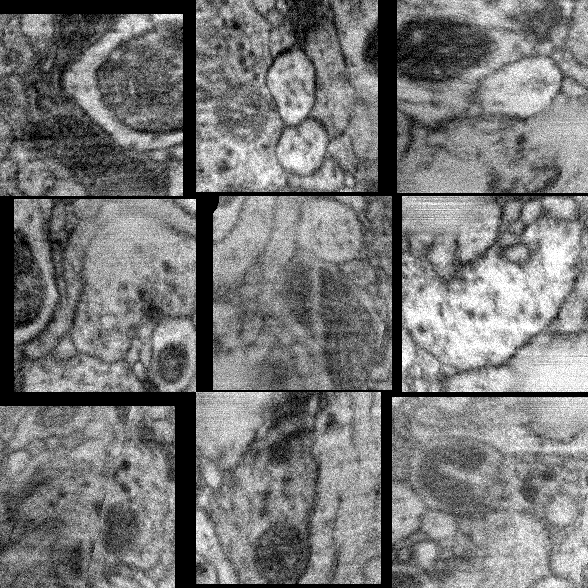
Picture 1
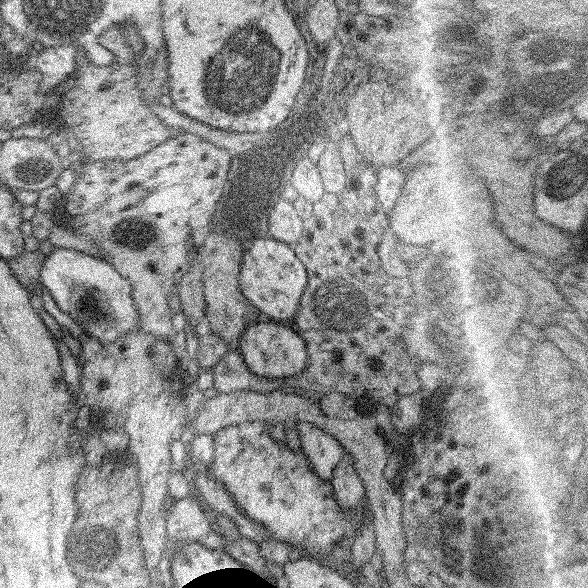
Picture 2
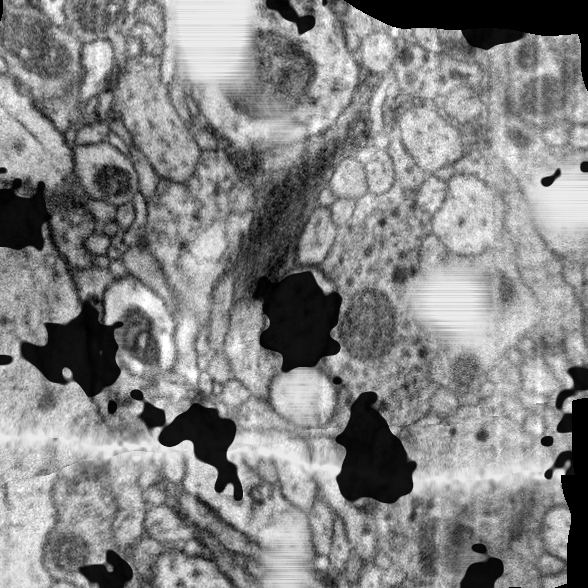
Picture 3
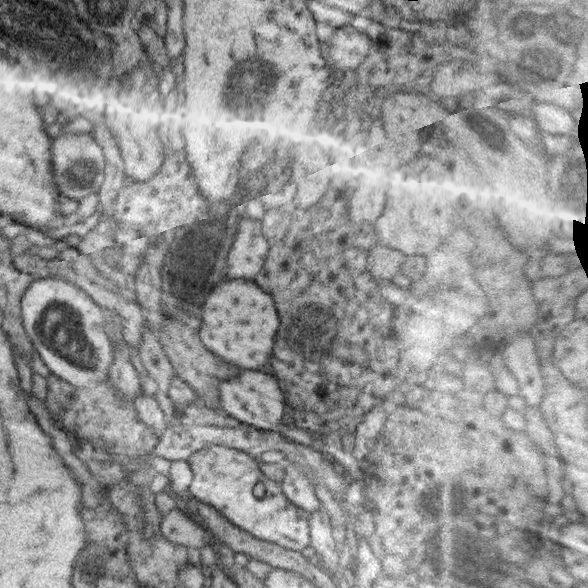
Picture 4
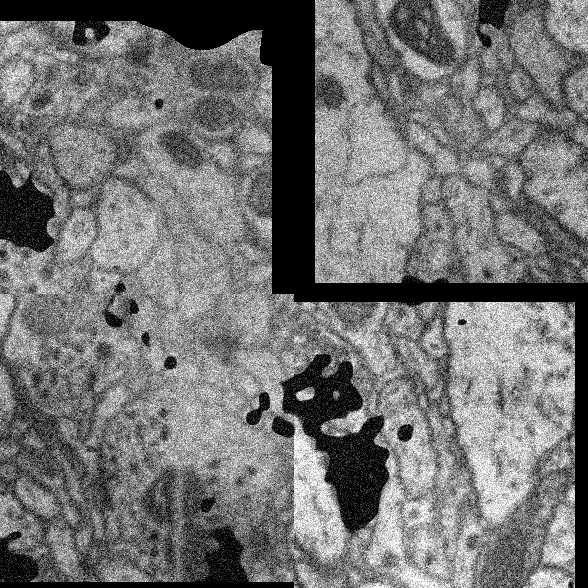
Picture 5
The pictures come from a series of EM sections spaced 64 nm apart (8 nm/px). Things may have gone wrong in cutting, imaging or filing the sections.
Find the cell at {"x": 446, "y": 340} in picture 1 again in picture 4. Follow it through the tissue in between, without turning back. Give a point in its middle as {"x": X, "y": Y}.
{"x": 223, "y": 475}

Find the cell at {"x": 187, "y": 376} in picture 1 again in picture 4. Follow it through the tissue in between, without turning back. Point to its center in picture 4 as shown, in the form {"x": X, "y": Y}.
{"x": 77, "y": 168}

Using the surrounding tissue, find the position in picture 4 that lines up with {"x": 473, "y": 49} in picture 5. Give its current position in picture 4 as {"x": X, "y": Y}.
{"x": 126, "y": 361}

